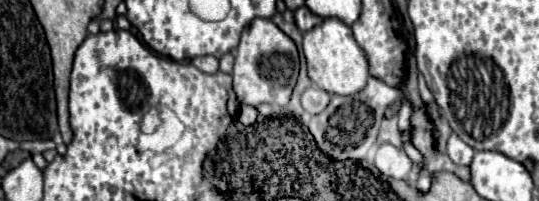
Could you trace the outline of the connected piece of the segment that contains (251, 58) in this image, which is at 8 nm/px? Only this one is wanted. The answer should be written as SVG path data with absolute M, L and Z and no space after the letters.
M255 18L249 28L243 30L233 64L233 88L241 104L259 106L263 102L285 106L299 76L299 52L295 42L281 32L273 20Z

